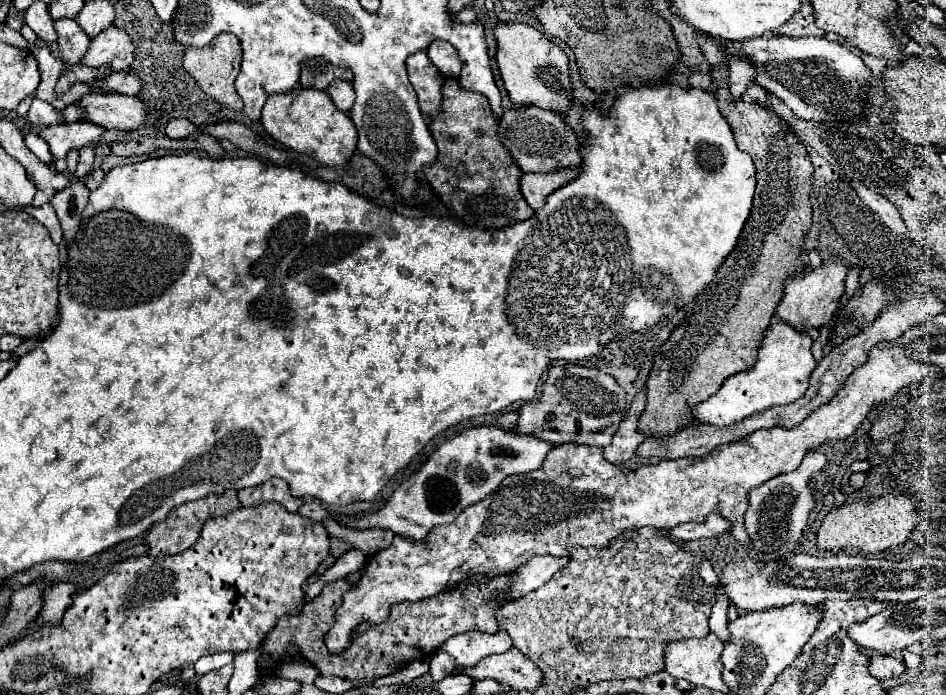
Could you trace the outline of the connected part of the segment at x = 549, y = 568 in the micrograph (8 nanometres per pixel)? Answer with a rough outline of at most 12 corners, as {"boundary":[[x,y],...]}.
{"boundary":[[532,557],[514,571],[510,597],[526,595],[566,567],[568,557]]}

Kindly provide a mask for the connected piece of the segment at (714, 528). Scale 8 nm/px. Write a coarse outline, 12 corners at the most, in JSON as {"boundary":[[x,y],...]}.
{"boundary":[[712,513],[694,529],[680,525],[678,537],[698,541],[724,533],[730,523]]}

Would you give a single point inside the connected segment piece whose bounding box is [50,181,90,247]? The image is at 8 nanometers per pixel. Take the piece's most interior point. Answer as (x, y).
(69, 203)

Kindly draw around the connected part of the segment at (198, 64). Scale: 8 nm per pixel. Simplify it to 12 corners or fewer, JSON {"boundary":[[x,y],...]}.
{"boundary":[[232,33],[188,47],[182,63],[206,95],[242,111],[234,79],[242,45]]}

